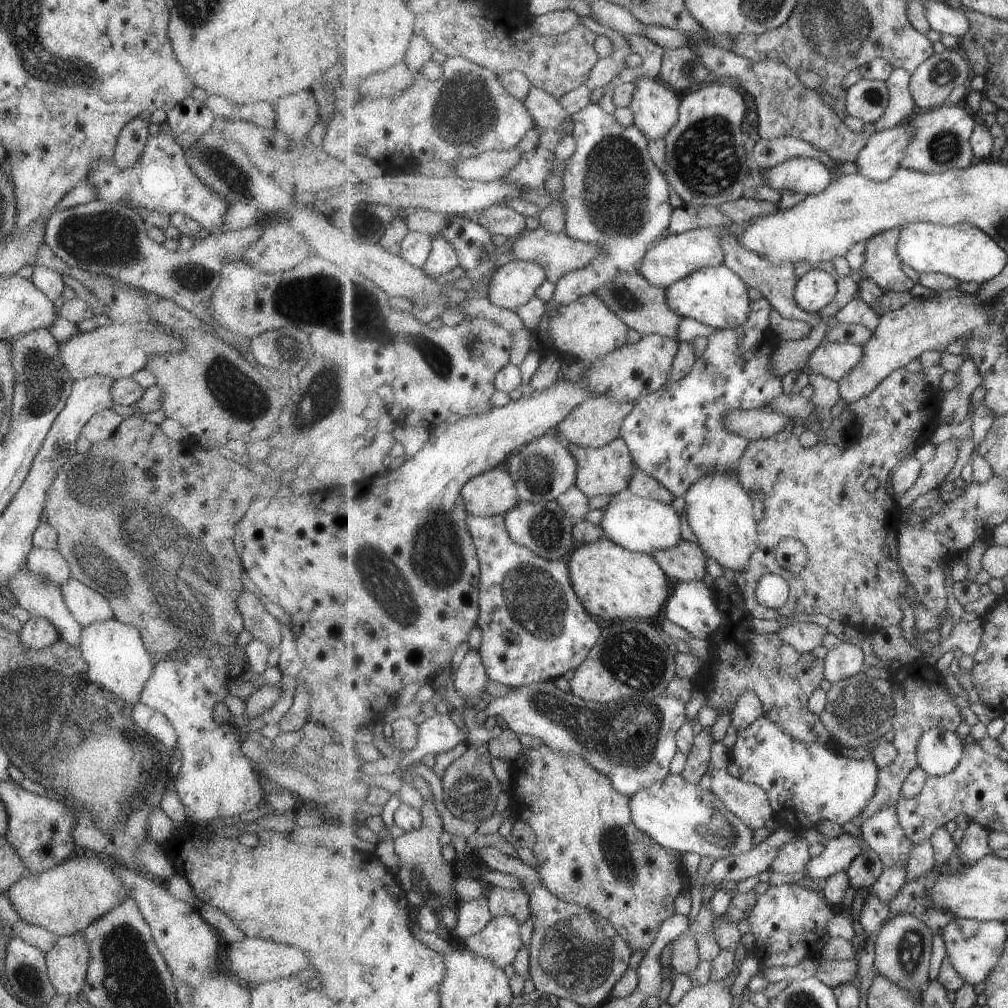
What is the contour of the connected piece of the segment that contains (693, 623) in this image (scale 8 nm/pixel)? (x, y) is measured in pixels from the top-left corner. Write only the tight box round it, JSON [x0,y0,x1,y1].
[666,581,723,640]

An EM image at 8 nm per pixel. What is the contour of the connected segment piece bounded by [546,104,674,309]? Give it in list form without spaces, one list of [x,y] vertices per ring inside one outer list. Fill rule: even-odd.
[[[591,104],[577,113],[574,118],[573,136],[577,151],[563,170],[563,203],[566,208],[565,232],[579,241],[596,243],[604,249],[597,259],[586,268],[571,272],[559,280],[547,309],[559,309],[572,304],[598,290],[604,283],[615,279],[619,272],[633,273],[635,264],[644,260],[646,252],[666,236],[672,222],[674,210],[669,202],[669,183],[664,172],[658,168],[650,155],[650,141],[636,125],[623,127],[613,114],[607,114],[599,104]]]

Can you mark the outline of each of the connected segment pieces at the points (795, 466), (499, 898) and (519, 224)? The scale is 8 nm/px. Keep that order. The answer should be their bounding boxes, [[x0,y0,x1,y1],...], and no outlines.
[[734,368,942,634],[487,884,532,925],[475,205,527,238]]

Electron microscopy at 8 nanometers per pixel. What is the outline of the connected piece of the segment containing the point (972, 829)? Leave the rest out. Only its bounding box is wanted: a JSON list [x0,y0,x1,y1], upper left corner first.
[958,820,992,865]

